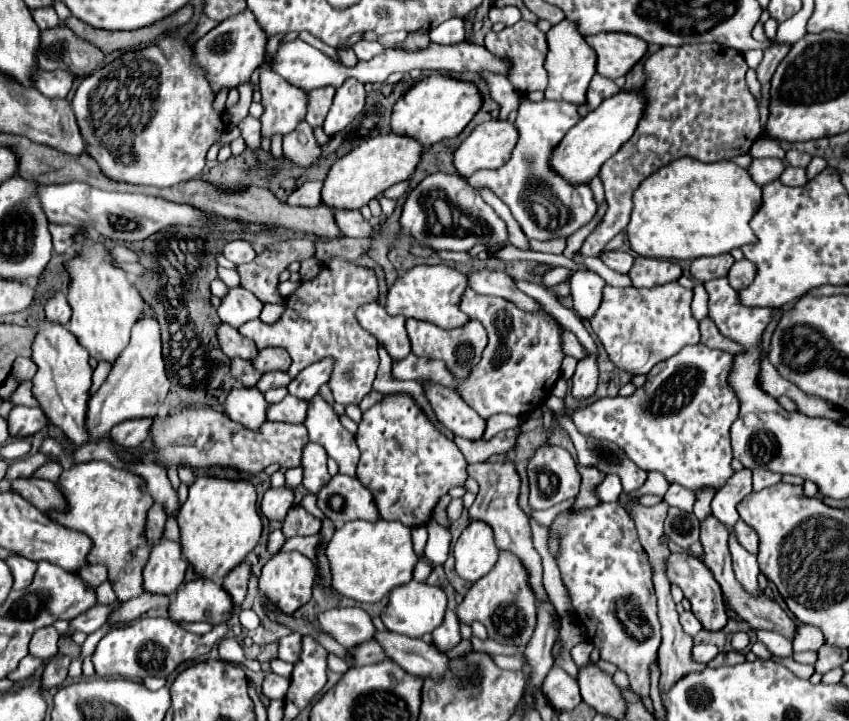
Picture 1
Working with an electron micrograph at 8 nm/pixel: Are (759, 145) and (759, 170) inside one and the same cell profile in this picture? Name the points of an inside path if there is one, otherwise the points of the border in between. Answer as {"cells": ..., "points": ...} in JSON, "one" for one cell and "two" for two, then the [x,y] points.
{"cells":"two","points":[[753,158],[781,159],[783,163],[786,163]]}

